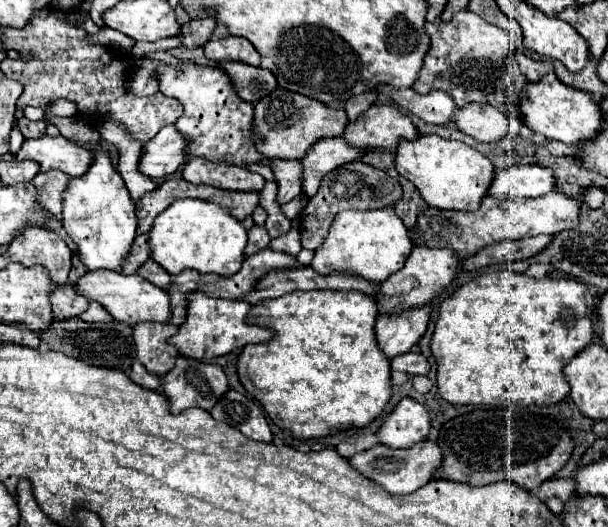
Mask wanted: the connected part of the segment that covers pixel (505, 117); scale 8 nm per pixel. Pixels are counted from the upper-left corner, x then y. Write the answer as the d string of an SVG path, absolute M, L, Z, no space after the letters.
M481 103L457 107L453 113L453 123L461 133L485 143L499 141L507 135L519 135L519 129L523 127L523 123L513 115Z

